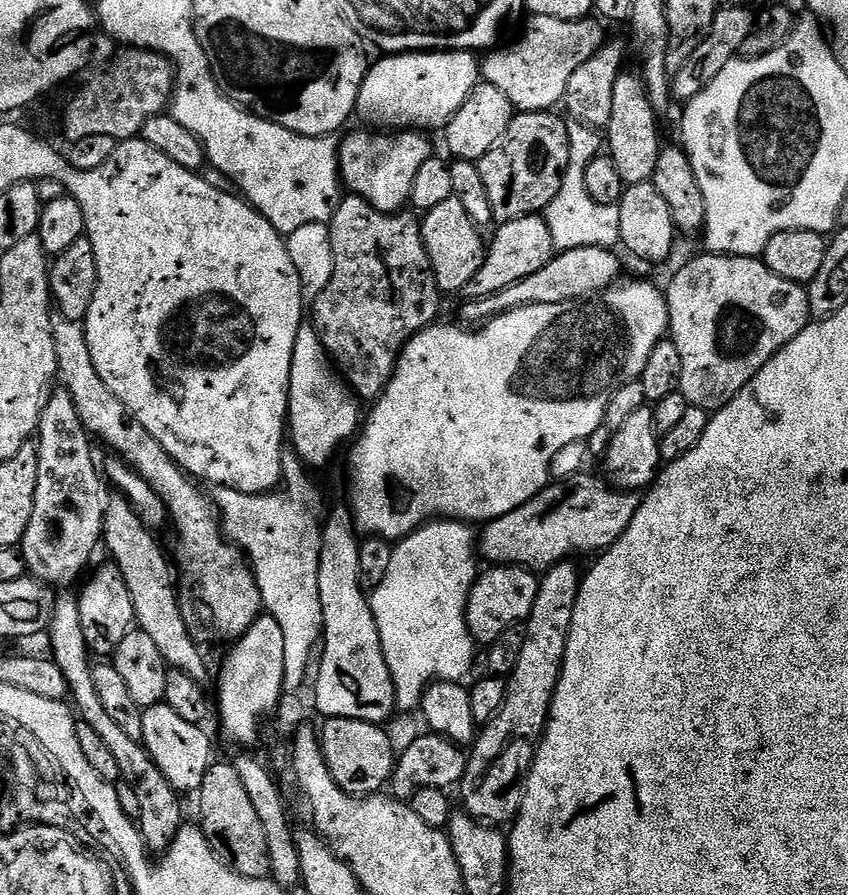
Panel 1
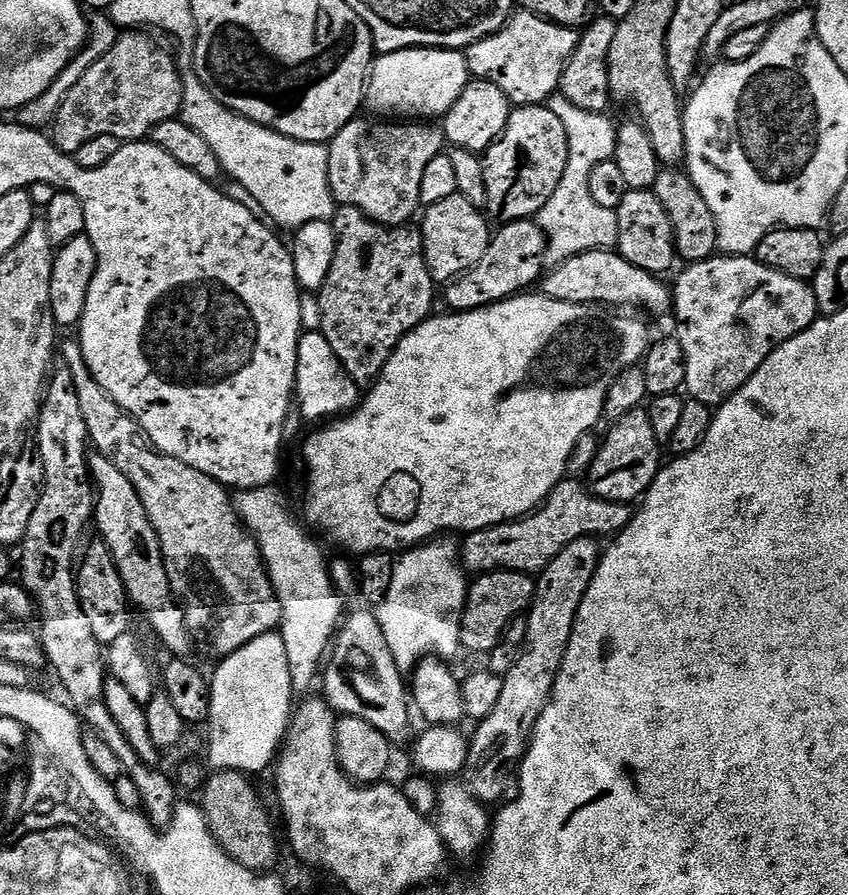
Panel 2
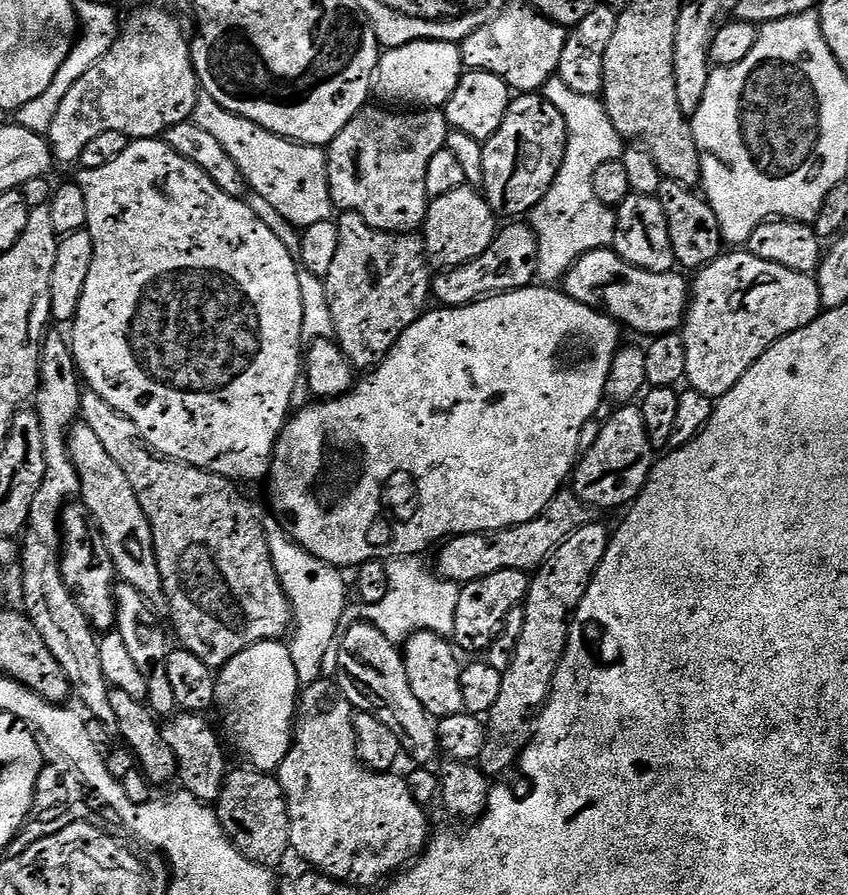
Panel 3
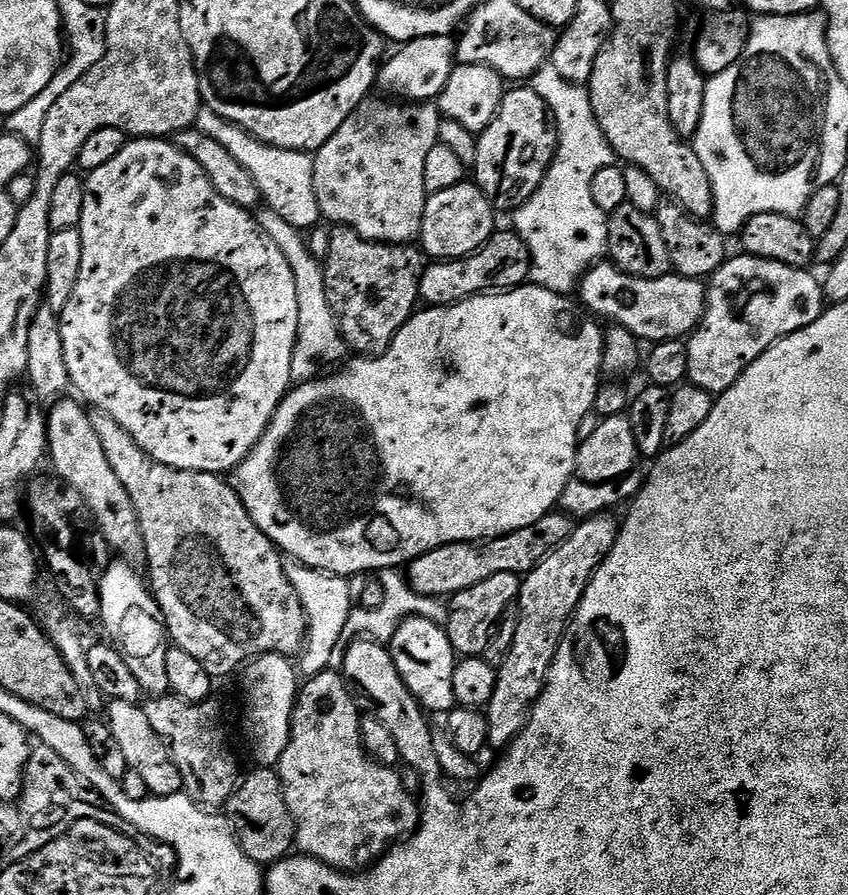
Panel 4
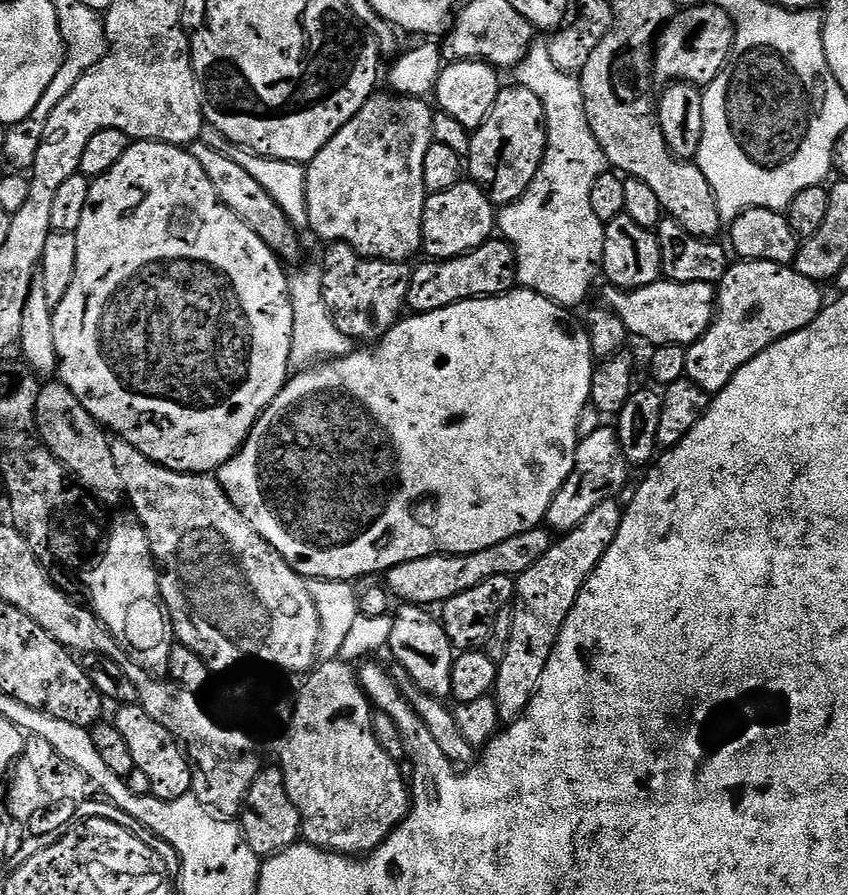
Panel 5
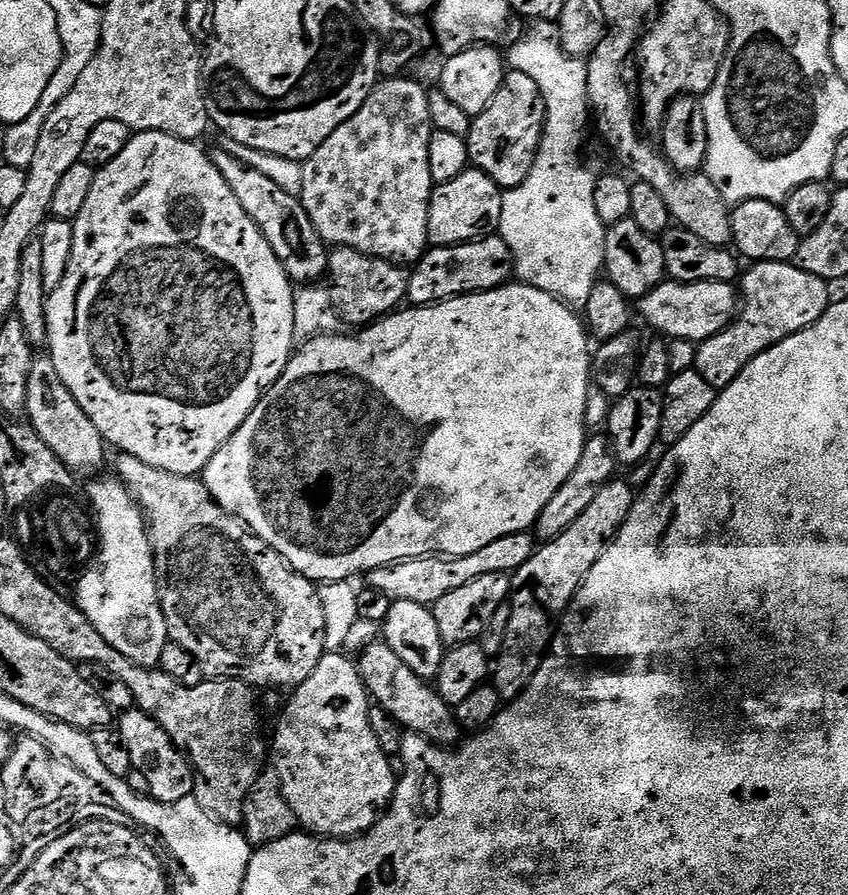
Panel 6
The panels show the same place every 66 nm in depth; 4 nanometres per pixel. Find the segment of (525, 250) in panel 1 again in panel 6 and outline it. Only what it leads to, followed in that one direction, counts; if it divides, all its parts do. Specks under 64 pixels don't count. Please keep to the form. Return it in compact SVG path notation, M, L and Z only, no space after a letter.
M498 234L482 236L479 240L471 240L465 244L429 247L423 258L415 261L411 269L406 300L412 306L427 306L452 300L456 296L503 288L513 279L515 267L510 246L506 246L506 242Z

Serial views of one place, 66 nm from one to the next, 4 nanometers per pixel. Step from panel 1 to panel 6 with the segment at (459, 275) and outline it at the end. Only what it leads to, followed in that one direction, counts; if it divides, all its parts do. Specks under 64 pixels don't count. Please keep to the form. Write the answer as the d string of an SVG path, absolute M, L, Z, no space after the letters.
M469 170L432 189L428 207L428 242L431 247L454 246L495 233L502 218L502 190L484 172Z

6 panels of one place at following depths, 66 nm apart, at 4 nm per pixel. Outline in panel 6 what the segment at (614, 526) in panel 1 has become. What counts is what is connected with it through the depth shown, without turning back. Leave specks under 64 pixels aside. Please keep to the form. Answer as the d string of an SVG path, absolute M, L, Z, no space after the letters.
M531 531L510 534L506 538L498 538L498 542L490 542L490 546L482 546L482 550L474 550L474 554L450 556L433 554L419 556L409 560L399 560L386 566L378 566L367 573L367 587L386 594L390 600L409 600L429 606L436 604L438 598L451 594L466 586L466 582L474 582L474 578L482 578L482 574L498 574L507 572L514 574L535 554L538 540Z

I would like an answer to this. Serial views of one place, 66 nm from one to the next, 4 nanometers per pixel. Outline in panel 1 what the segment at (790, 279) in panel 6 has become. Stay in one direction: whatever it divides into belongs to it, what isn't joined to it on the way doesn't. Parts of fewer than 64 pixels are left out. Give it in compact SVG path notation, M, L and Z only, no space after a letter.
M703 254L704 256L696 256L689 264L684 264L672 276L672 281L666 287L666 295L668 297L668 326L670 329L670 339L677 344L679 357L681 359L681 378L678 390L688 399L689 405L693 408L701 408L709 414L715 414L721 408L725 408L746 387L751 384L753 378L758 374L758 370L762 370L762 366L766 366L766 362L770 362L770 358L774 358L774 354L778 354L778 350L792 341L801 330L808 325L812 316L812 307L808 301L808 289L805 285L795 284L786 278L778 278L778 274L774 274L774 270L770 270L764 264L763 259L755 256L726 256L723 254Z

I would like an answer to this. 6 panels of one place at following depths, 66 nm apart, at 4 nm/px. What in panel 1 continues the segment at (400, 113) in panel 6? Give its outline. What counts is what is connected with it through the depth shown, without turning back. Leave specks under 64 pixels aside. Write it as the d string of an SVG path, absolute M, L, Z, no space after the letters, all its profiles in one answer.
M384 130L352 132L339 141L340 178L351 195L360 196L380 212L399 212L409 207L414 190L414 178L422 162L433 159L427 135L416 130L400 130L389 134Z

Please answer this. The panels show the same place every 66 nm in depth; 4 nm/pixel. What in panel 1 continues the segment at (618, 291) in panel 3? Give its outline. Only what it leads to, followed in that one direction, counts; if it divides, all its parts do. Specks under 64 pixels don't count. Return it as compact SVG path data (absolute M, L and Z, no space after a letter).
M579 248L560 252L552 257L549 264L542 266L542 270L530 274L530 278L522 278L522 282L514 282L514 286L506 286L506 290L498 290L498 294L493 296L468 300L460 316L465 320L465 325L480 326L504 312L513 312L515 308L522 306L571 304L581 298L591 298L605 288L613 287L621 279L620 260L616 254L607 248Z

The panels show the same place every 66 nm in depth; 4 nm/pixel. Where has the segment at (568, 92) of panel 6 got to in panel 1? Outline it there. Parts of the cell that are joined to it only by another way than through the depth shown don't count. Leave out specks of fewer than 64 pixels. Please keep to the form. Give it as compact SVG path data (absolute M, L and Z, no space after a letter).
M572 122L568 124L568 137L570 162L566 166L562 186L554 202L550 202L550 206L542 213L546 226L550 226L550 238L554 238L554 246L560 252L579 248L615 249L620 244L620 209L614 204L602 206L594 202L594 198L590 198L586 191L586 166L590 166L594 157L601 155L601 133L585 124Z

